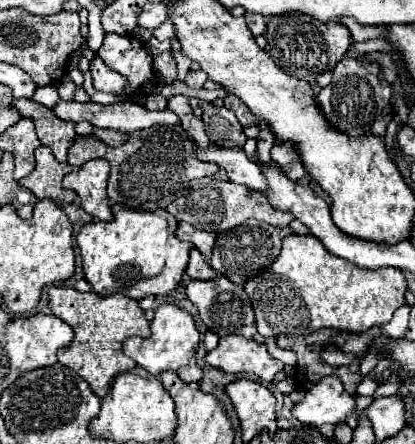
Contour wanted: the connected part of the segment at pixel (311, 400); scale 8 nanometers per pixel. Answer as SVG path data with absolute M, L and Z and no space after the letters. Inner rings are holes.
M324 376L294 404L292 416L308 426L340 424L354 408L354 396L344 390L338 376Z

